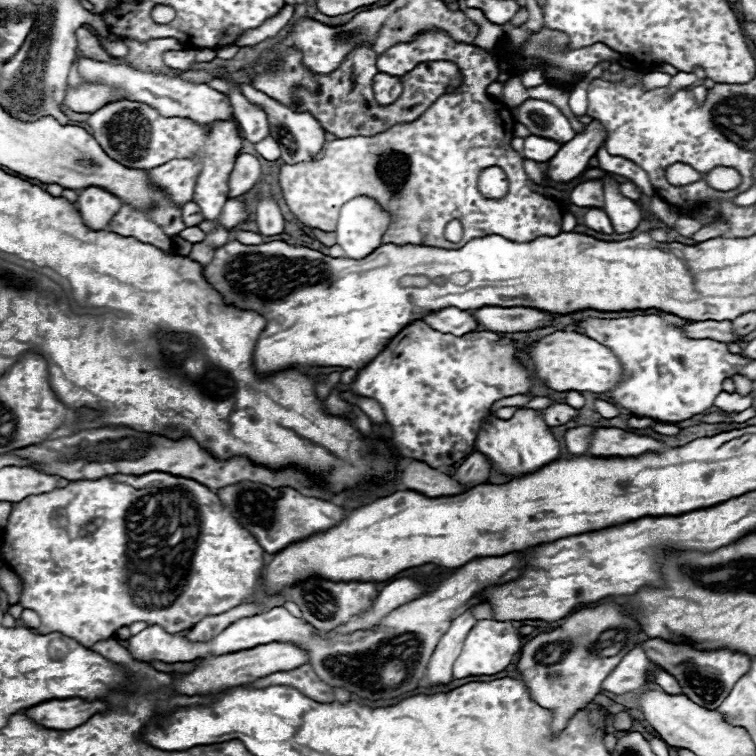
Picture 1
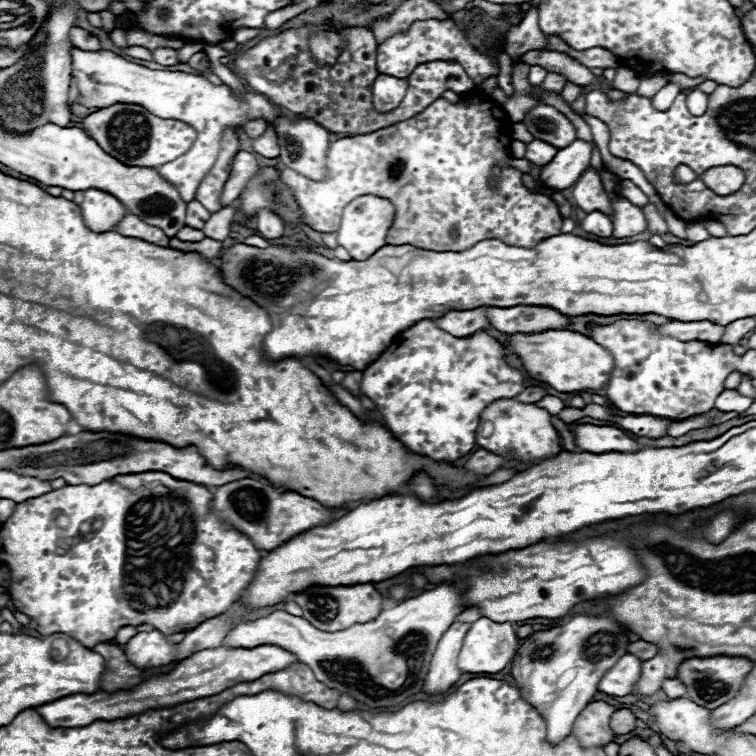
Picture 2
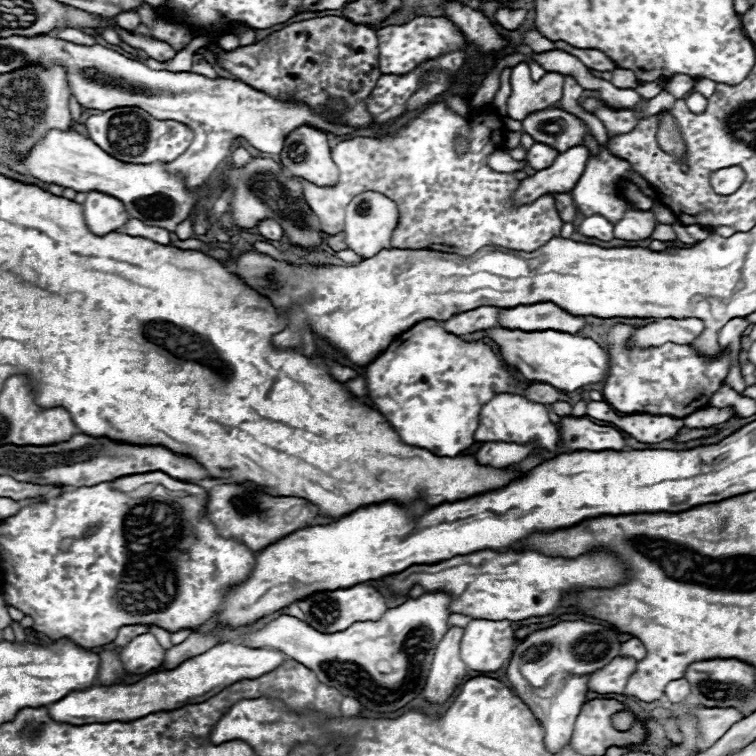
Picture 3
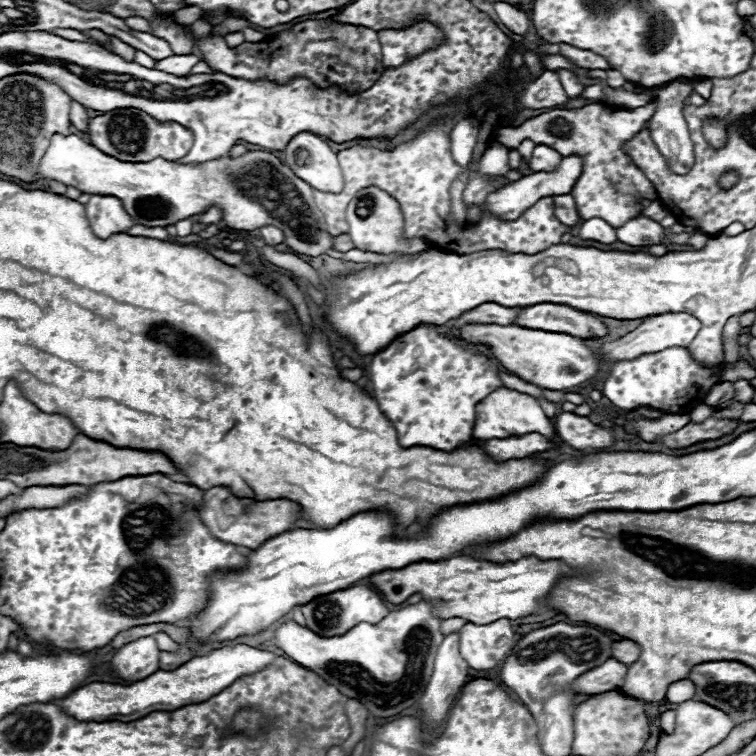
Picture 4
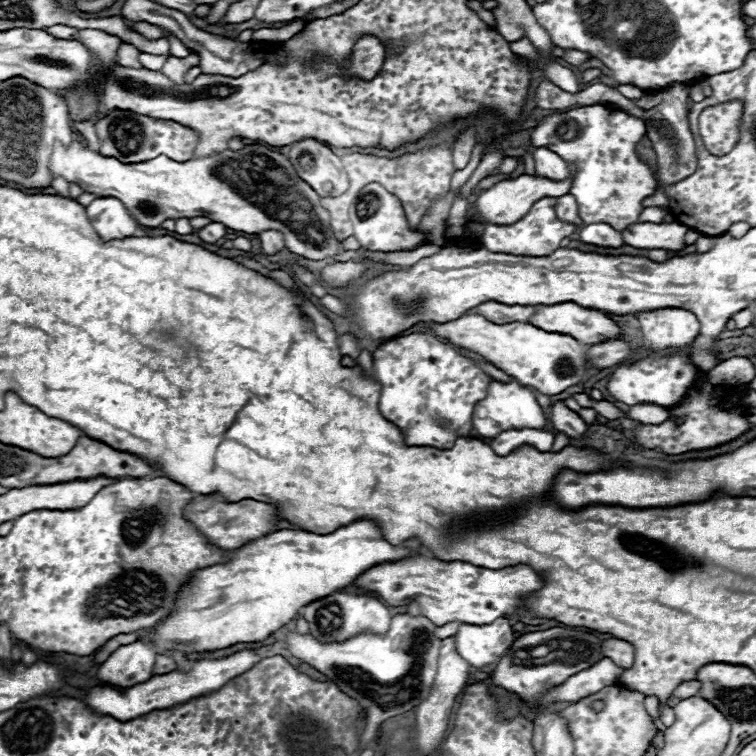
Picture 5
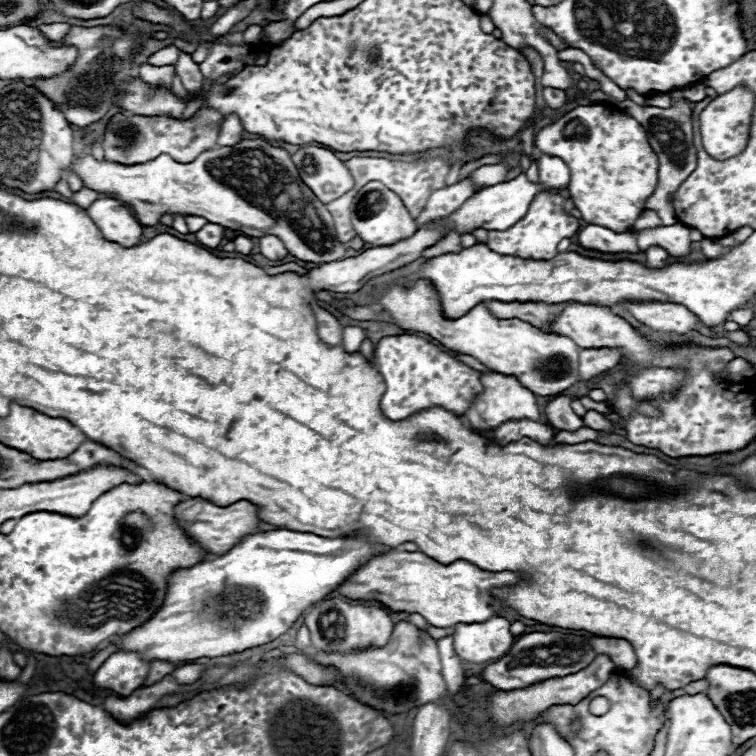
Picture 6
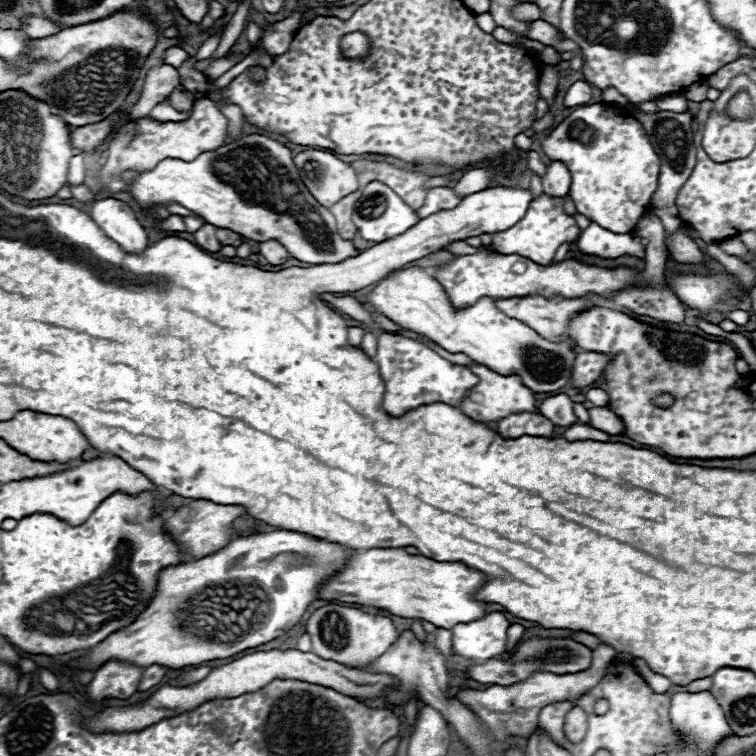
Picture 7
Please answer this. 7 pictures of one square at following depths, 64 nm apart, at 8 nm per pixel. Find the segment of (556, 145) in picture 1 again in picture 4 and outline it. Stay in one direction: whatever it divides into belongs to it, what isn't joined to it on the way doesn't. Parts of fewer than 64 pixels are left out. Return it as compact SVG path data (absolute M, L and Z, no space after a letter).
M538 144L532 152L532 158L530 158L530 168L532 170L554 170L558 164L560 164L560 154L556 150L552 150L550 146L546 144Z

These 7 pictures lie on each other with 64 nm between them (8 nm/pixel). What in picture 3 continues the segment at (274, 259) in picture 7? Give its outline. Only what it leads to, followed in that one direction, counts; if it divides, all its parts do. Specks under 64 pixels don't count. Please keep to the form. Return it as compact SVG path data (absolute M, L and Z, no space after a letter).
M264 218L264 222L258 222L258 232L266 240L280 240L284 236L282 226L276 220L272 220L272 218Z

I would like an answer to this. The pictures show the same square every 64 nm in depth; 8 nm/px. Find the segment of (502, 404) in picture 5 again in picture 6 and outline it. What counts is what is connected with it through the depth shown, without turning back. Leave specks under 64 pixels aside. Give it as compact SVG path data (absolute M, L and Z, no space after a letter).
M488 372L488 374L482 374L482 384L484 384L484 392L472 402L472 406L466 412L466 420L472 428L490 432L508 420L532 418L538 422L542 418L542 412L536 404L536 394L532 390L524 388L514 376L502 376L496 372Z

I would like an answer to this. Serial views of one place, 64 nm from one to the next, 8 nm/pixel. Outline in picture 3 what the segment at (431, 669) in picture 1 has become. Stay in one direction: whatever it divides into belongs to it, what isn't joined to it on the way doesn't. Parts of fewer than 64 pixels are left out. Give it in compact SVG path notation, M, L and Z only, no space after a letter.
M452 626L440 640L440 646L436 646L432 670L422 690L424 698L434 704L444 704L466 674L466 666L458 656L462 634L464 634L464 628Z

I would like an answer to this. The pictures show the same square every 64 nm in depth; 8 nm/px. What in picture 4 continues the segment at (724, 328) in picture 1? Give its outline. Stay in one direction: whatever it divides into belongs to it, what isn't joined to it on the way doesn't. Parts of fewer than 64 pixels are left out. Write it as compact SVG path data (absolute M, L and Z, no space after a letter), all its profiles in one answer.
M662 314L662 316L652 316L652 318L644 318L644 324L640 324L634 332L626 334L624 338L616 340L616 342L608 342L604 344L598 352L602 354L602 360L620 360L620 358L636 358L640 354L646 352L660 352L668 346L688 346L692 342L692 338L698 334L700 330L700 320L696 320L690 314Z

